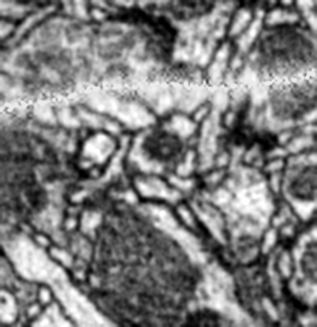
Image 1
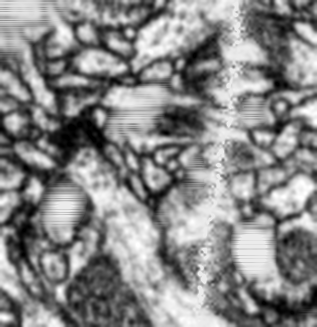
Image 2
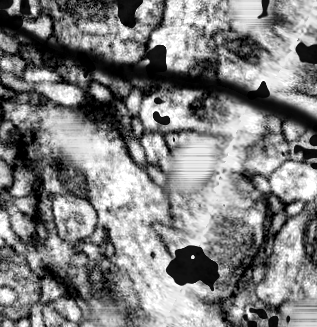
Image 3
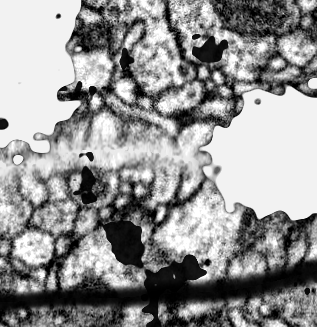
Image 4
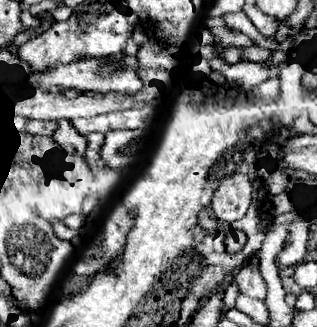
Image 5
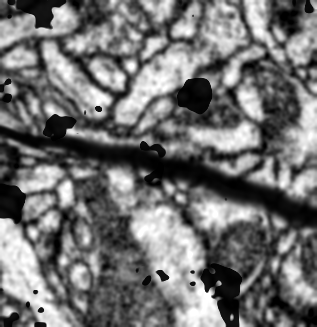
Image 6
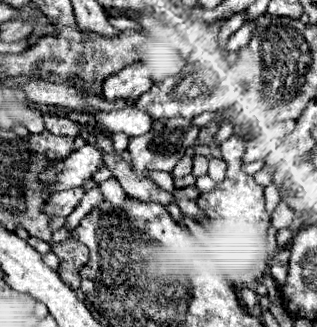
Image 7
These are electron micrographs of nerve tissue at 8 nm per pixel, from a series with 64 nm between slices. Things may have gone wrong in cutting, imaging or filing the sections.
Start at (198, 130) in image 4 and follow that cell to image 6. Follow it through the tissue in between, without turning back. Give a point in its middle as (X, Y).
(72, 82)

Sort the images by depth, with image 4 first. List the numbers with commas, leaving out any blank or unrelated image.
4, 3, 5, 2, 6, 7, 1

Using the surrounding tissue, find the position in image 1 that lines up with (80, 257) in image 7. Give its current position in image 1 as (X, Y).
(82, 250)

